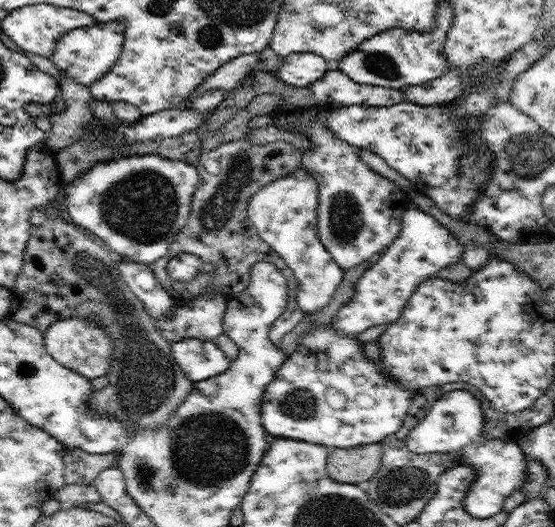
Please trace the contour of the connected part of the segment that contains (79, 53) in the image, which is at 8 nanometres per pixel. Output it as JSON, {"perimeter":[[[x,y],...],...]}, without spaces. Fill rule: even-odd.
{"perimeter":[[[113,20],[107,23],[97,22],[93,26],[74,28],[65,32],[56,41],[56,49],[49,59],[54,64],[73,77],[77,82],[91,86],[104,74],[107,74],[111,67],[119,60],[123,50],[125,36],[124,22]]]}

